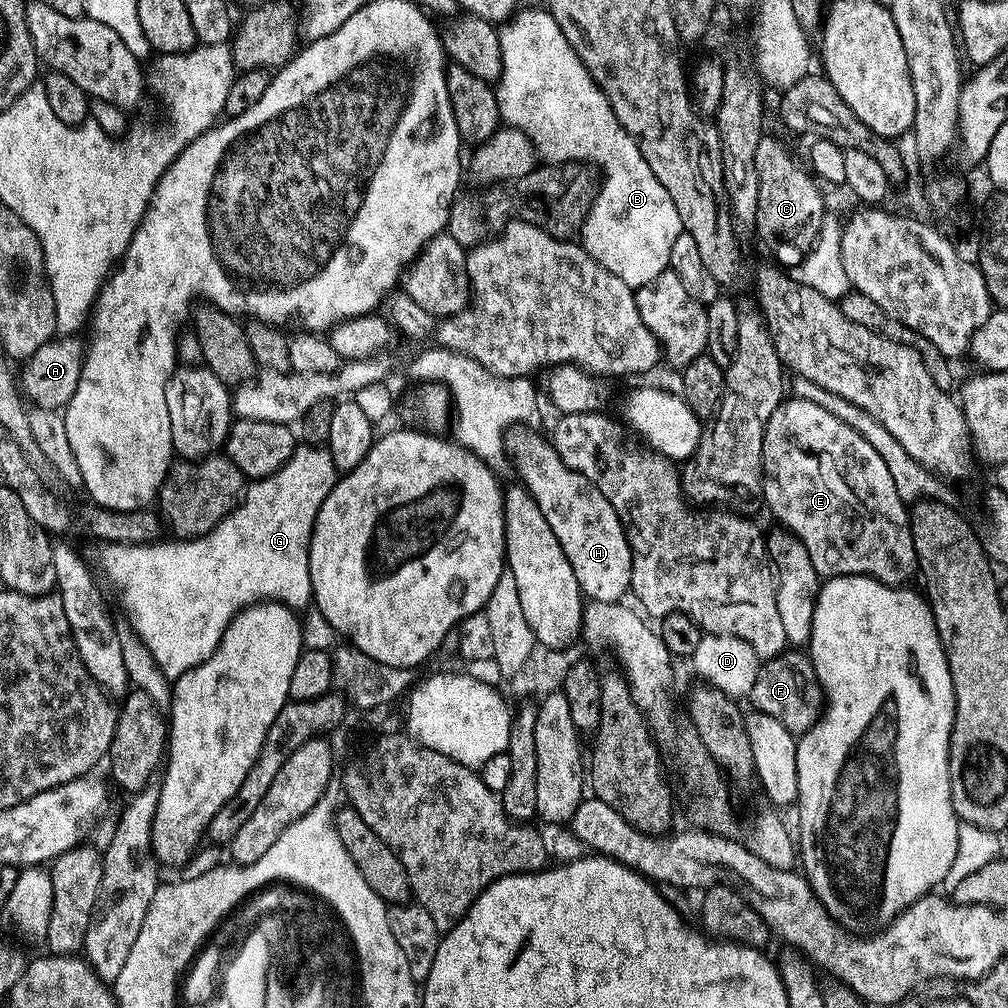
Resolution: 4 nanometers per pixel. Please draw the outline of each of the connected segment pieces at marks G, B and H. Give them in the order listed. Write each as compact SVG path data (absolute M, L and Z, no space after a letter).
M301 443L293 450L291 458L277 472L270 474L264 480L249 483L239 505L233 508L232 513L225 520L218 522L218 526L211 528L205 536L198 536L194 540L172 538L169 539L169 544L164 544L165 542L153 542L150 544L114 544L108 542L103 545L105 548L100 552L100 568L104 571L105 578L112 583L113 590L120 592L120 600L124 603L125 610L128 611L127 623L132 631L138 634L138 638L142 638L142 642L150 650L154 662L160 667L162 674L166 674L169 682L176 681L179 676L186 674L206 658L210 658L210 654L214 654L214 650L218 646L218 642L222 638L222 634L229 622L242 609L249 608L251 604L275 602L284 604L293 610L301 610L300 608L306 607L307 604L309 607L313 603L312 583L310 582L310 558L308 557L310 538L312 537L318 510L322 506L322 502L326 502L326 494L330 494L330 490L336 485L337 479L338 471L335 468L334 459L328 453L327 447Z
M543 7L517 11L499 29L499 33L502 74L495 90L501 121L509 128L522 130L522 134L530 138L541 161L552 166L583 164L598 170L602 179L592 208L579 230L579 243L588 251L590 258L594 258L594 262L610 270L614 278L622 278L622 282L633 290L652 284L658 274L669 271L670 250L674 250L674 242L680 237L682 229L678 210L674 210L670 198L664 194L662 182L654 178L642 150L636 145L636 139L620 125L606 94L580 61L556 19Z
M524 436L521 440L511 441L510 455L516 466L519 483L533 496L542 510L543 517L549 522L555 538L561 543L574 575L580 583L583 595L589 601L610 602L623 601L629 595L632 586L632 551L628 545L628 535L624 532L624 523L618 518L614 506L582 474L572 472L562 462L555 446L540 436Z

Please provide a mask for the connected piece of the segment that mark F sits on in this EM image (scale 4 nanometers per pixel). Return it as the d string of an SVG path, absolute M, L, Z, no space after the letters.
M785 650L772 660L763 661L746 700L755 711L770 714L770 718L782 722L797 738L816 725L826 707L824 687L818 682L811 659L800 650Z

